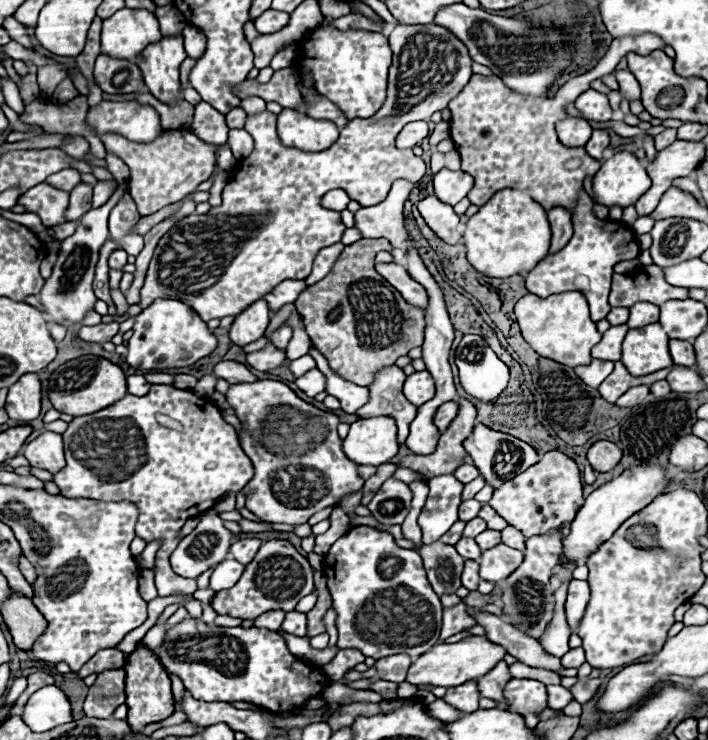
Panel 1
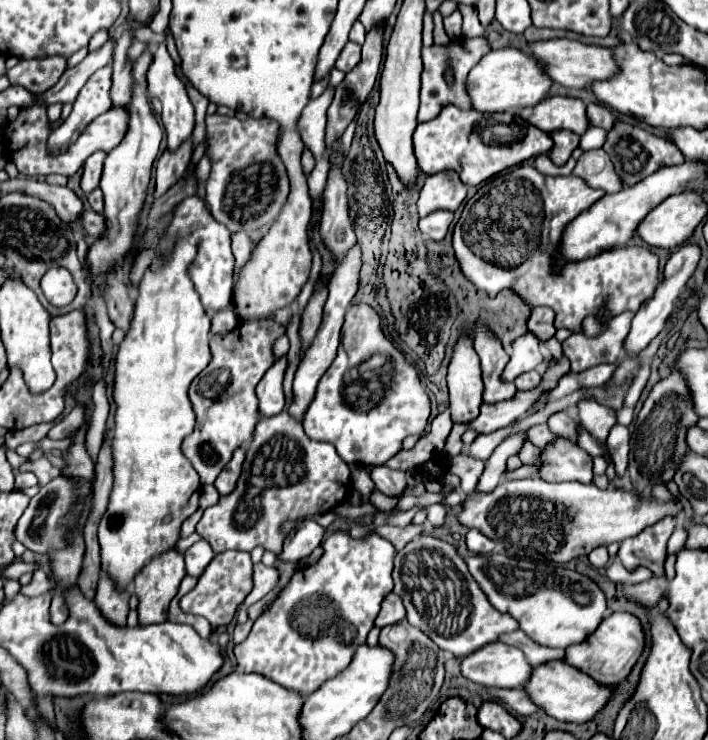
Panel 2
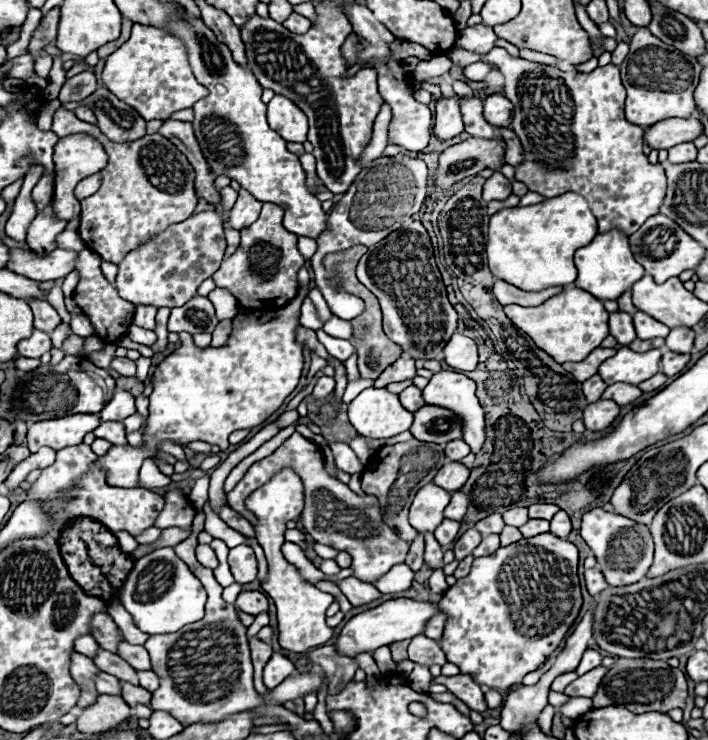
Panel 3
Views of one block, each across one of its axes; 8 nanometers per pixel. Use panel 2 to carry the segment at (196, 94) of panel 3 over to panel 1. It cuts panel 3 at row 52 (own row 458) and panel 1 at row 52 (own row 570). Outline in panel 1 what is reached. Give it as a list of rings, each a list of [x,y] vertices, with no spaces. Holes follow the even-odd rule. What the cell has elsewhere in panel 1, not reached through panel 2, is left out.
[[[122,8],[102,20],[102,54],[132,60],[148,44],[162,38],[158,20],[148,10]]]

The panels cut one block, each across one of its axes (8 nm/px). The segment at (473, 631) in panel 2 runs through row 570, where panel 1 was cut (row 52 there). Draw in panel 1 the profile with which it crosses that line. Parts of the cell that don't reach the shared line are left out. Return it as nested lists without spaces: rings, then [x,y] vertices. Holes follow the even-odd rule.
[[[422,24],[422,28],[394,26],[388,40],[394,58],[390,66],[386,102],[372,118],[350,120],[340,130],[340,138],[328,150],[302,152],[296,148],[286,148],[276,134],[276,114],[264,110],[246,116],[244,128],[256,140],[254,152],[238,160],[232,178],[222,192],[220,206],[210,208],[206,214],[190,214],[182,218],[160,238],[140,290],[140,308],[146,308],[156,298],[174,298],[190,304],[204,322],[230,314],[236,316],[242,312],[242,308],[248,308],[252,302],[270,292],[274,284],[280,284],[282,280],[304,280],[312,270],[316,254],[324,246],[340,242],[346,227],[341,222],[340,213],[322,206],[322,196],[326,192],[342,188],[348,192],[348,196],[352,196],[352,200],[360,202],[360,206],[370,206],[380,204],[388,196],[390,184],[394,180],[422,180],[426,172],[424,160],[414,156],[412,150],[394,150],[394,138],[408,122],[430,120],[434,112],[440,112],[448,106],[450,98],[454,98],[470,80],[472,58],[464,42],[458,40],[448,28],[438,24]]]

